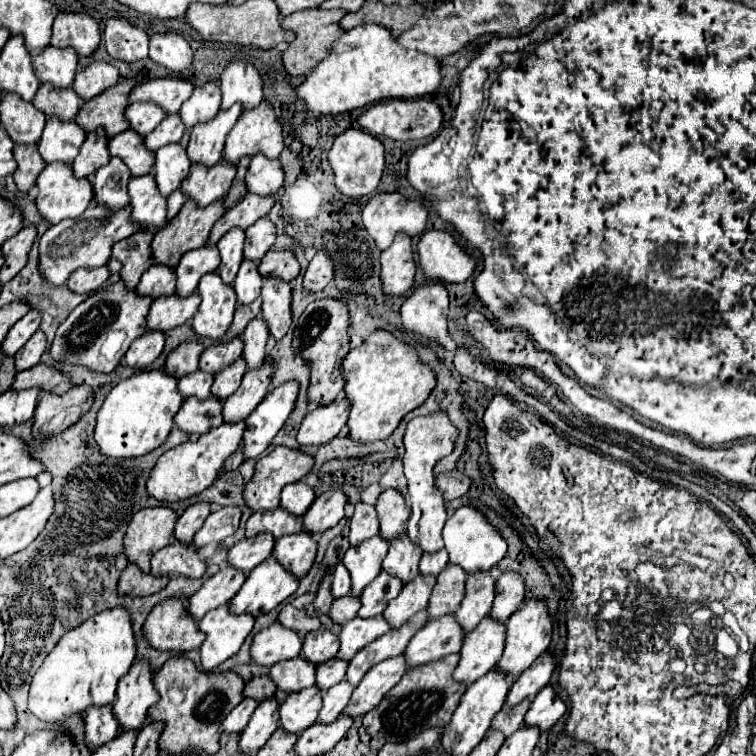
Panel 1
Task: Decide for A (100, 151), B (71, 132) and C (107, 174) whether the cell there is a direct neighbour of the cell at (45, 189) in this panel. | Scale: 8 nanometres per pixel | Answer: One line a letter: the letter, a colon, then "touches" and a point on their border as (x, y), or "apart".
A: touches (75, 175)
B: touches (59, 161)
C: touches (92, 189)

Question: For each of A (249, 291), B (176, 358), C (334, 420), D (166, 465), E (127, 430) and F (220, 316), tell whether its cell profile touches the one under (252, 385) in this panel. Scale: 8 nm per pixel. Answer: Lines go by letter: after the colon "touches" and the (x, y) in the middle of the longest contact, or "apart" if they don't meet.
A: apart
B: apart
C: apart
D: touches (234, 420)
E: apart
F: apart

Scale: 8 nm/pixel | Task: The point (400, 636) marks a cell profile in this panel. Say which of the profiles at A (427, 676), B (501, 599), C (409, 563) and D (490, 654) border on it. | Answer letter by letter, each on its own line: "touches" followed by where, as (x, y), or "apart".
A: apart
B: apart
C: apart
D: apart

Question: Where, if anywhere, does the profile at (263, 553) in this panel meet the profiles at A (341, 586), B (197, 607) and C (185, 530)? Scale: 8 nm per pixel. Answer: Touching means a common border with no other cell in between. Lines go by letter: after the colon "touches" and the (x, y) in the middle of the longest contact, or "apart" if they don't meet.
A: apart
B: touches (238, 568)
C: apart

